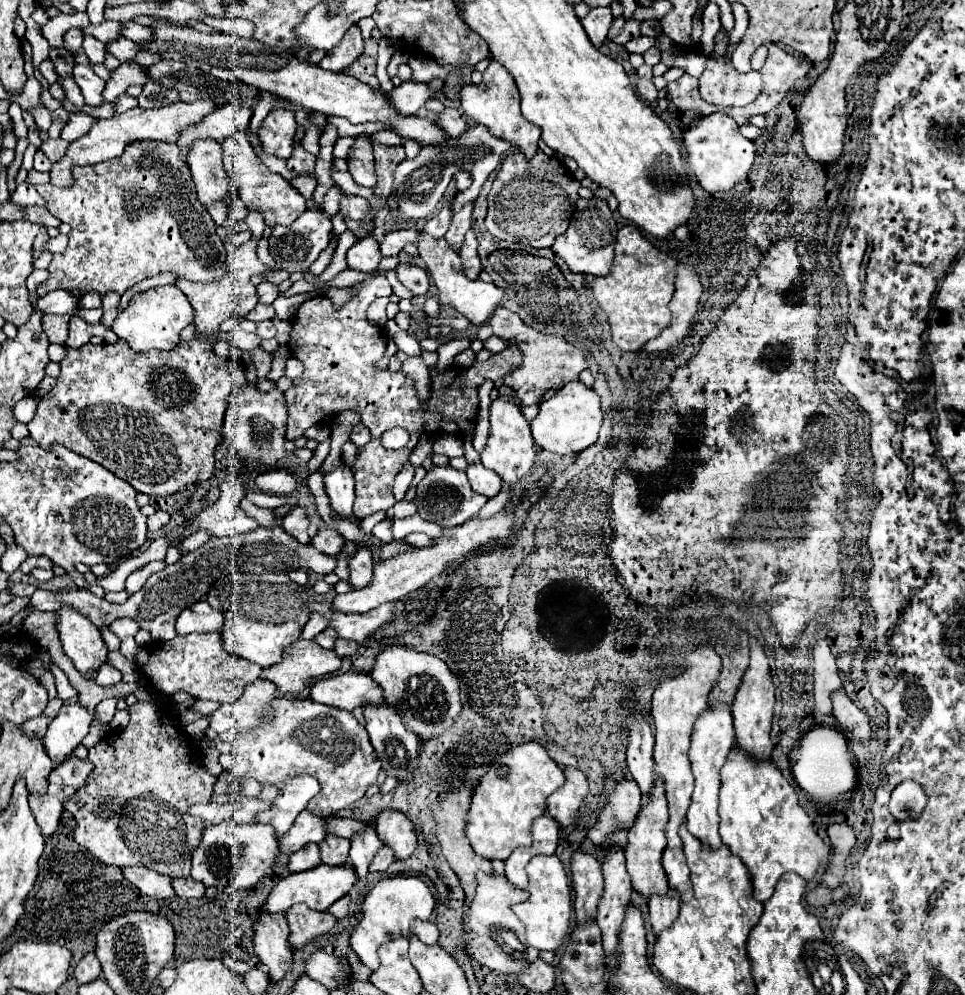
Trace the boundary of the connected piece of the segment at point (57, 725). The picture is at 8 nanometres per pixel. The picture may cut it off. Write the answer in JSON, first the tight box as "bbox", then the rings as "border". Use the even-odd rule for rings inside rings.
{"bbox":[42,704,92,764],"border":[[[68,704],[60,708],[60,714],[50,722],[46,736],[42,738],[44,750],[54,764],[62,764],[74,748],[88,734],[92,716],[80,704]]]}

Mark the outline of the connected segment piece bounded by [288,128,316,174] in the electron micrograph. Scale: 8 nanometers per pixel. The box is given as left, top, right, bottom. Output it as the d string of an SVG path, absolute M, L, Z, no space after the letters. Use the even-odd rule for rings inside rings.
M298 128L296 148L294 148L294 154L288 158L288 170L298 172L298 174L312 174L314 166L316 166L316 158L300 146L300 136L302 134L304 134L304 128Z

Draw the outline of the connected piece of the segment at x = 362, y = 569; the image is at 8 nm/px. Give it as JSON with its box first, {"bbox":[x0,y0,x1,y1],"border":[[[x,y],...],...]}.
{"bbox":[348,548,374,590],"border":[[[360,548],[348,562],[350,568],[350,584],[354,590],[364,590],[372,582],[372,572],[374,572],[374,560],[372,552],[368,548]]]}

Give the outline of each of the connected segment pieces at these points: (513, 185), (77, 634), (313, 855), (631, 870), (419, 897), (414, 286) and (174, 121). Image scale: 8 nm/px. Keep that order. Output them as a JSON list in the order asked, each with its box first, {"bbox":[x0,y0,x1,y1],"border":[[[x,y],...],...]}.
[{"bbox":[486,150,580,248],"border":[[[542,150],[526,162],[522,152],[508,154],[488,194],[486,228],[492,236],[506,242],[522,242],[532,248],[550,248],[554,240],[566,232],[574,212],[580,182],[566,170],[556,156],[546,156]]]},{"bbox":[56,608,108,676],"border":[[[62,608],[58,610],[60,622],[56,624],[66,656],[72,660],[82,676],[100,668],[106,662],[108,648],[102,640],[98,628],[78,610]]]},{"bbox":[288,844,322,872],"border":[[[310,844],[310,846],[304,846],[302,850],[298,850],[290,856],[290,866],[288,868],[290,868],[290,872],[306,872],[306,870],[312,870],[320,864],[322,864],[320,846]]]},{"bbox":[626,778,668,900],"border":[[[656,778],[656,786],[652,794],[644,796],[642,812],[638,814],[634,826],[628,830],[628,848],[626,848],[626,870],[632,878],[632,888],[644,896],[646,900],[650,894],[666,894],[668,880],[662,870],[660,858],[662,850],[666,846],[666,822],[668,822],[668,810],[666,810],[666,796],[664,796],[664,784],[660,778]]]},{"bbox":[350,876,434,970],"border":[[[394,876],[380,880],[366,896],[362,904],[362,920],[350,936],[350,946],[370,970],[378,970],[378,948],[394,938],[406,938],[410,934],[412,920],[430,920],[434,912],[434,896],[426,882],[418,876]]]},{"bbox":[396,264,430,296],"border":[[[398,264],[396,274],[398,274],[398,280],[400,280],[414,296],[426,294],[426,290],[428,290],[428,286],[430,286],[430,278],[428,278],[426,270],[422,270],[420,266]]]},{"bbox":[50,100,216,186],"border":[[[198,100],[198,102],[192,102],[192,104],[174,104],[174,106],[162,106],[162,108],[154,108],[154,110],[144,110],[144,108],[132,108],[128,112],[122,112],[122,114],[116,114],[114,118],[108,118],[108,120],[98,120],[90,132],[82,138],[78,138],[76,142],[70,144],[70,148],[66,150],[64,158],[60,162],[56,162],[52,166],[52,172],[50,172],[50,178],[52,178],[52,184],[56,186],[70,186],[72,182],[72,174],[70,174],[70,168],[74,164],[78,166],[88,166],[88,164],[96,164],[96,162],[106,162],[106,160],[112,160],[112,158],[118,158],[126,146],[130,142],[138,142],[138,140],[160,140],[160,142],[176,142],[178,140],[178,134],[182,128],[194,124],[194,122],[200,122],[208,112],[212,112],[216,106],[210,102],[210,100]]]}]

